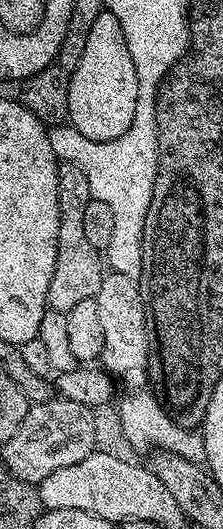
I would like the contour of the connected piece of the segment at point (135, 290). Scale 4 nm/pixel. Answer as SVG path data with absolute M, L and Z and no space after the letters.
M115 273L105 274L102 285L96 294L98 318L102 320L102 353L99 362L104 371L124 389L140 389L148 383L148 330L144 316L144 302L140 296L140 284L135 279Z

